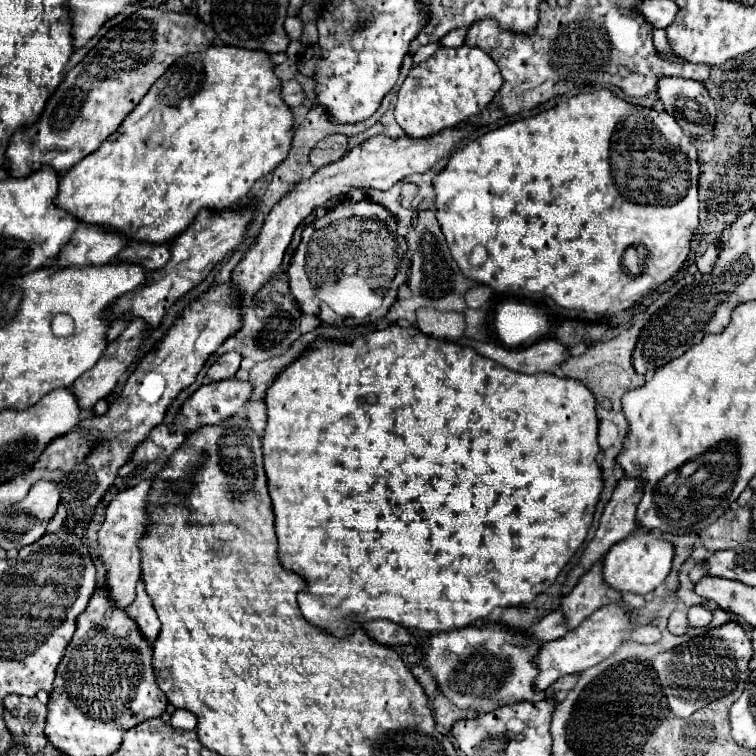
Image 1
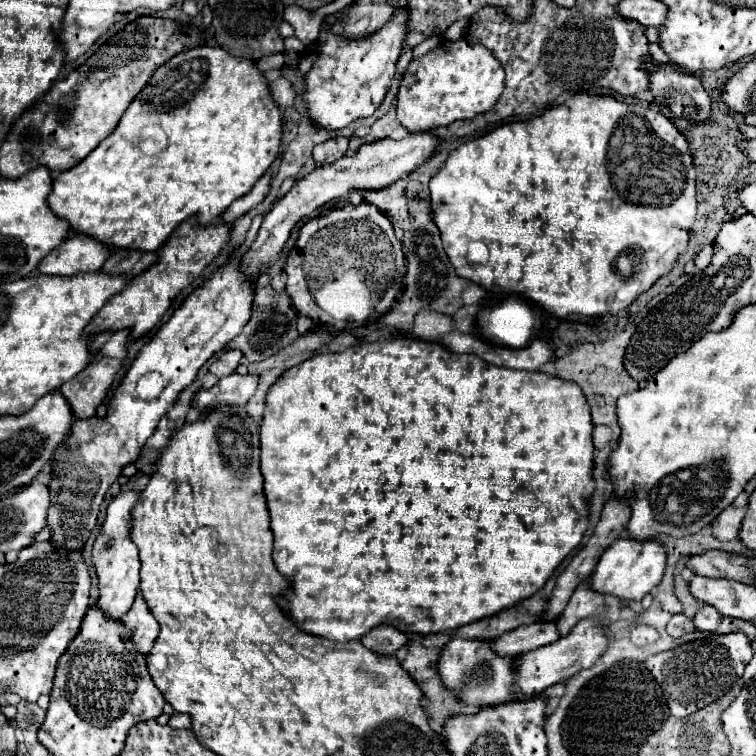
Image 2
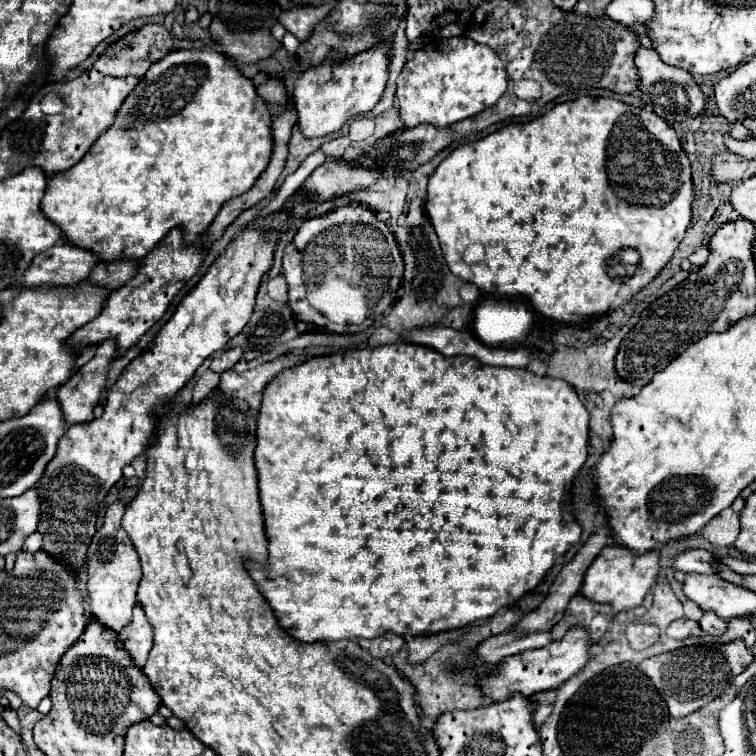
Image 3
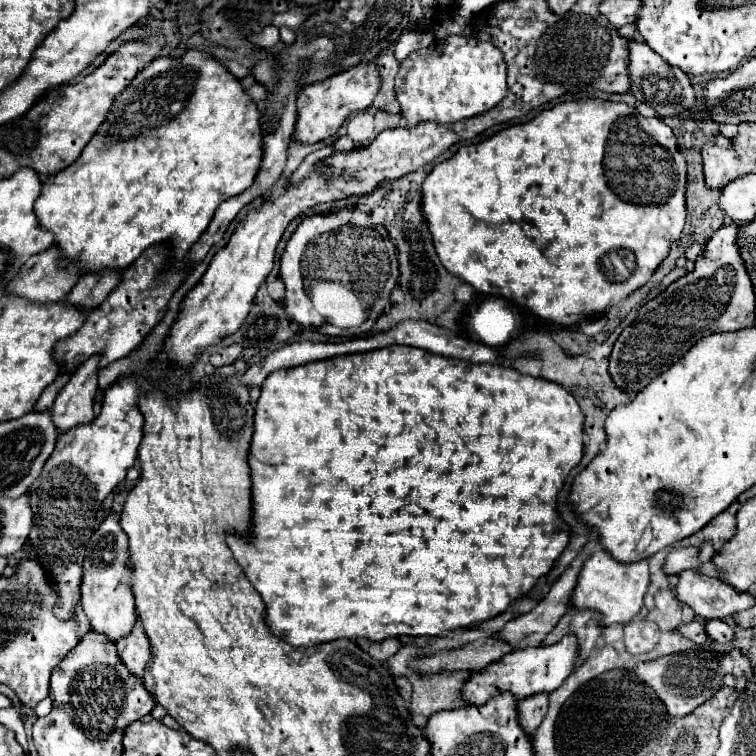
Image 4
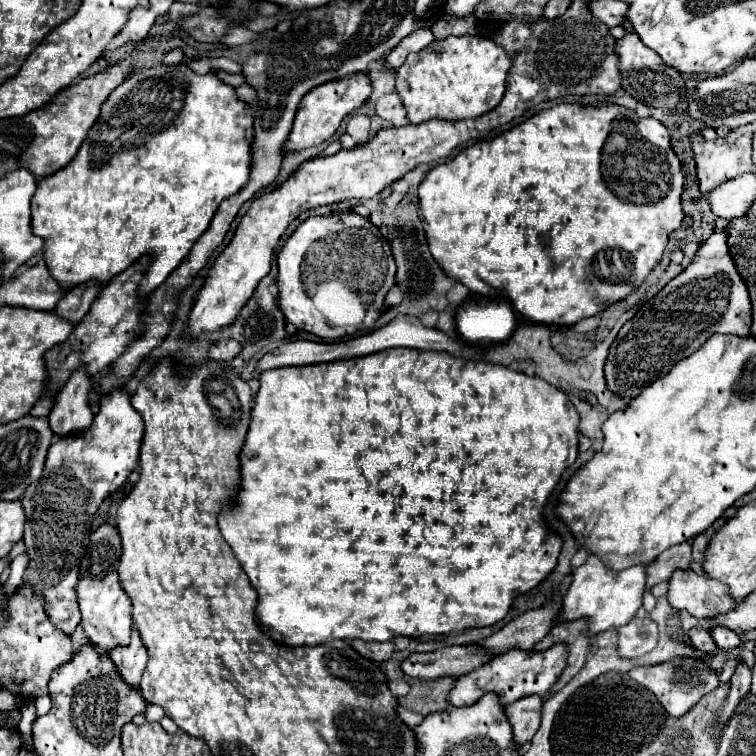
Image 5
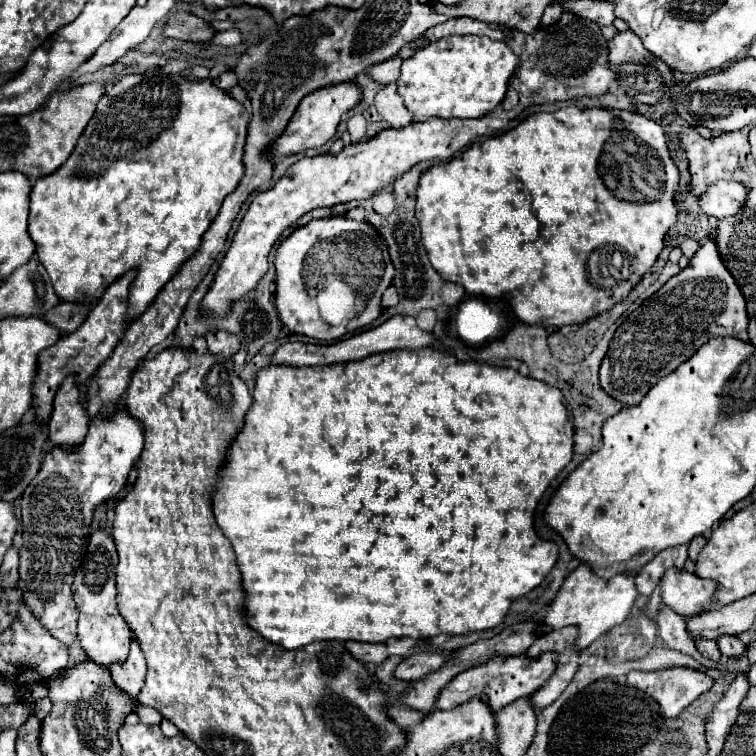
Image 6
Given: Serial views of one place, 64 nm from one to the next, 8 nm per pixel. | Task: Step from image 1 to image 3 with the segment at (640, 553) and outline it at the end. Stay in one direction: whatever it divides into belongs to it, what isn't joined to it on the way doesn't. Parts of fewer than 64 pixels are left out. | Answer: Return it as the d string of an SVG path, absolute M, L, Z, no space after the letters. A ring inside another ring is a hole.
M606 546L598 552L594 562L586 570L580 594L592 602L610 604L612 614L618 616L620 612L634 610L642 604L646 592L656 582L656 574L658 574L658 554L656 552L648 552L644 556L628 556L624 548Z

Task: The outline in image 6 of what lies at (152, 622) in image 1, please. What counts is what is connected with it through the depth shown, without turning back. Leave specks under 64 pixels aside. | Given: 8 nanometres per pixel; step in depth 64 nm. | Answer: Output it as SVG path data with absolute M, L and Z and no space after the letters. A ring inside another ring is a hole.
M132 642L130 646L130 656L124 664L114 664L110 668L112 682L118 686L118 690L126 692L128 696L136 698L138 692L144 686L144 676L146 676L146 660L144 654L140 652L140 646Z

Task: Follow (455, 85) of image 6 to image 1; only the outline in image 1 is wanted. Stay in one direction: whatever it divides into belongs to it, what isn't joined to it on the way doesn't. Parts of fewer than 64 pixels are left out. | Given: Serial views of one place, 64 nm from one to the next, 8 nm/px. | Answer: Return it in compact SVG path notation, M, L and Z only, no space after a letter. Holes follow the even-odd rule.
M466 44L460 48L438 48L428 60L410 68L398 90L394 116L408 136L432 136L480 114L494 100L500 86L500 68L484 50Z

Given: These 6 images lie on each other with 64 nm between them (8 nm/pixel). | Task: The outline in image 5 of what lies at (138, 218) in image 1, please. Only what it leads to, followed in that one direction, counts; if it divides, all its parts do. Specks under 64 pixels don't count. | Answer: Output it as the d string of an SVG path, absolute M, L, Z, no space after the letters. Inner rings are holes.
M158 64L154 68L146 68L146 70L138 70L134 74L130 74L118 88L114 88L110 92L110 96L102 102L100 108L100 116L94 122L94 126L88 130L78 154L70 160L68 166L60 168L58 172L54 172L52 176L46 176L38 182L36 194L32 196L32 232L36 236L40 236L44 240L44 260L48 264L48 270L52 274L52 278L66 290L78 286L78 284L86 284L86 282L96 282L100 286L108 284L116 274L124 272L130 264L134 264L136 260L140 260L142 256L152 256L152 262L148 266L148 274L146 278L140 282L138 294L140 298L146 298L150 292L154 292L172 270L178 268L178 264L188 256L188 252L192 250L194 242L202 236L202 232L208 228L212 216L216 214L220 202L232 194L236 194L250 178L250 160L252 160L252 110L248 104L244 104L242 100L238 100L236 92L232 86L226 86L216 72L210 74L194 74L186 64L178 64L178 66L164 66Z

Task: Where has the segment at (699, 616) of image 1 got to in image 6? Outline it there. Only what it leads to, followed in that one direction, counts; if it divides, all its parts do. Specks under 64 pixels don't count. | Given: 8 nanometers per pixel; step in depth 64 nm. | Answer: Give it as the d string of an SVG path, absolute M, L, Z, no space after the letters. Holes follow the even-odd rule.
M722 636L722 640L718 642L718 648L726 658L742 658L744 650L746 650L746 646L736 636L734 638L732 636Z

